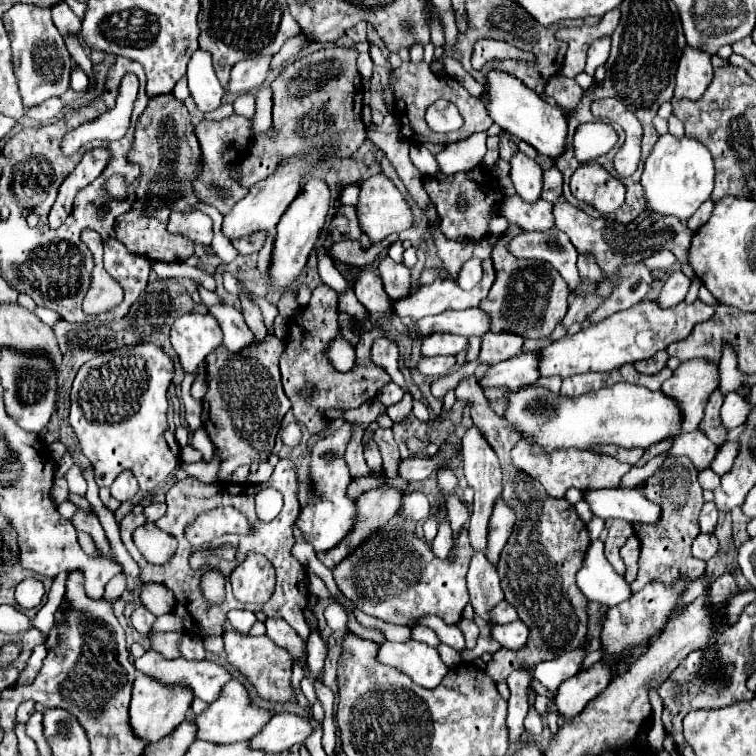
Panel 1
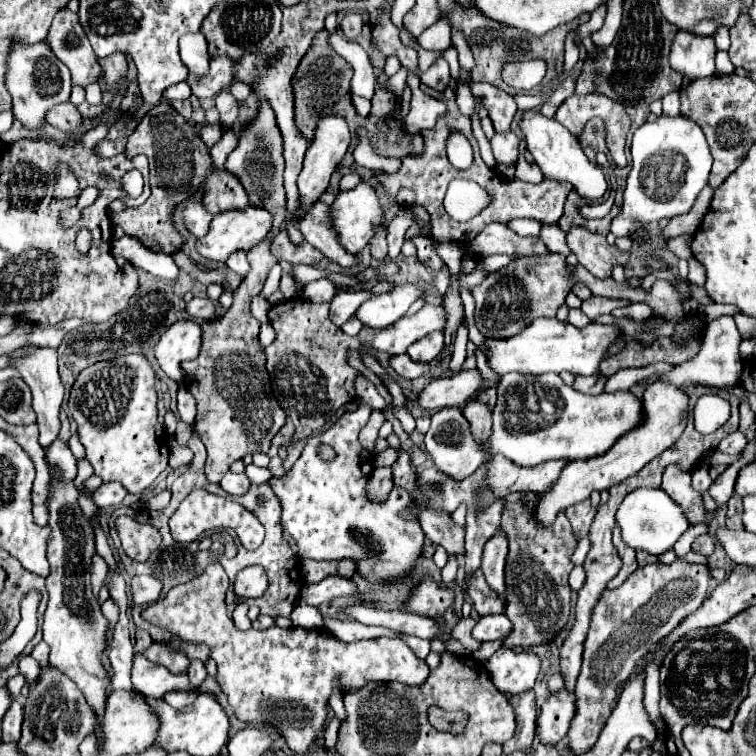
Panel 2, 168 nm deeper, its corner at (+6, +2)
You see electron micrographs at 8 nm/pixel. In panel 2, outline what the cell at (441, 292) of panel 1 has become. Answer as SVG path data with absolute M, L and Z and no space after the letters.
M417 283L397 285L389 293L373 295L371 299L367 299L357 309L355 315L363 325L369 325L373 329L383 329L395 323L397 319L401 319L407 313L407 309L417 299L423 299L423 297L425 297L425 291Z

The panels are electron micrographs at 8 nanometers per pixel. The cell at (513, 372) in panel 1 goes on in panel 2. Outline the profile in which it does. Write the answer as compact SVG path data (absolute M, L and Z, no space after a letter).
M479 369L461 371L451 377L433 379L419 395L419 403L427 411L439 411L445 407L459 407L469 397L483 389L483 377Z

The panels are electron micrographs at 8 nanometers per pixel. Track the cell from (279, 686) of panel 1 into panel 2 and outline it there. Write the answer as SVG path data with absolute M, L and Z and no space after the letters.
M217 559L209 561L205 571L183 583L173 587L165 599L153 603L149 609L143 611L143 619L147 619L153 625L171 629L173 633L181 635L187 641L205 641L209 645L209 655L217 661L217 681L221 683L223 691L229 697L229 705L233 707L235 715L241 721L249 721L253 725L257 723L271 723L279 729L279 733L285 737L287 745L293 751L305 753L307 747L323 735L323 727L327 725L327 701L333 691L333 681L339 679L339 691L345 693L353 687L363 687L363 683L369 681L399 681L405 685L419 685L429 677L429 665L419 659L401 639L363 639L355 643L341 643L335 635L325 631L305 631L299 627L293 629L281 629L271 627L265 631L239 631L233 625L233 619L227 617L225 611L225 591L229 587L229 579L225 569Z

